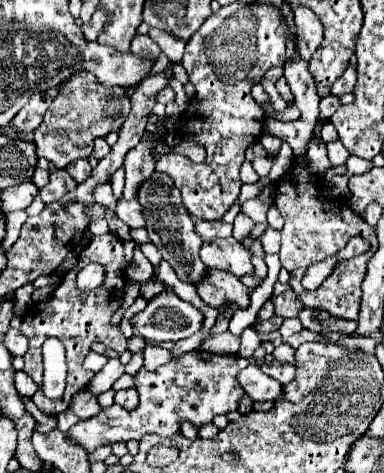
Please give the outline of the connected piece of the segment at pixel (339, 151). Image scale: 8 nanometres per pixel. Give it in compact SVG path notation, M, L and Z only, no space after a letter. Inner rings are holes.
M341 141L329 143L327 151L329 151L329 159L331 159L333 165L345 165L347 159L349 159L349 151L345 149L345 145Z

